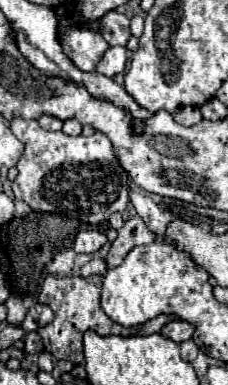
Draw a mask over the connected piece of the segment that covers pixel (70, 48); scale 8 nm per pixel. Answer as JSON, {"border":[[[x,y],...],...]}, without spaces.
{"border":[[[72,19],[60,21],[58,35],[66,57],[82,71],[94,71],[98,59],[110,47],[102,35],[92,29],[82,29]]]}

